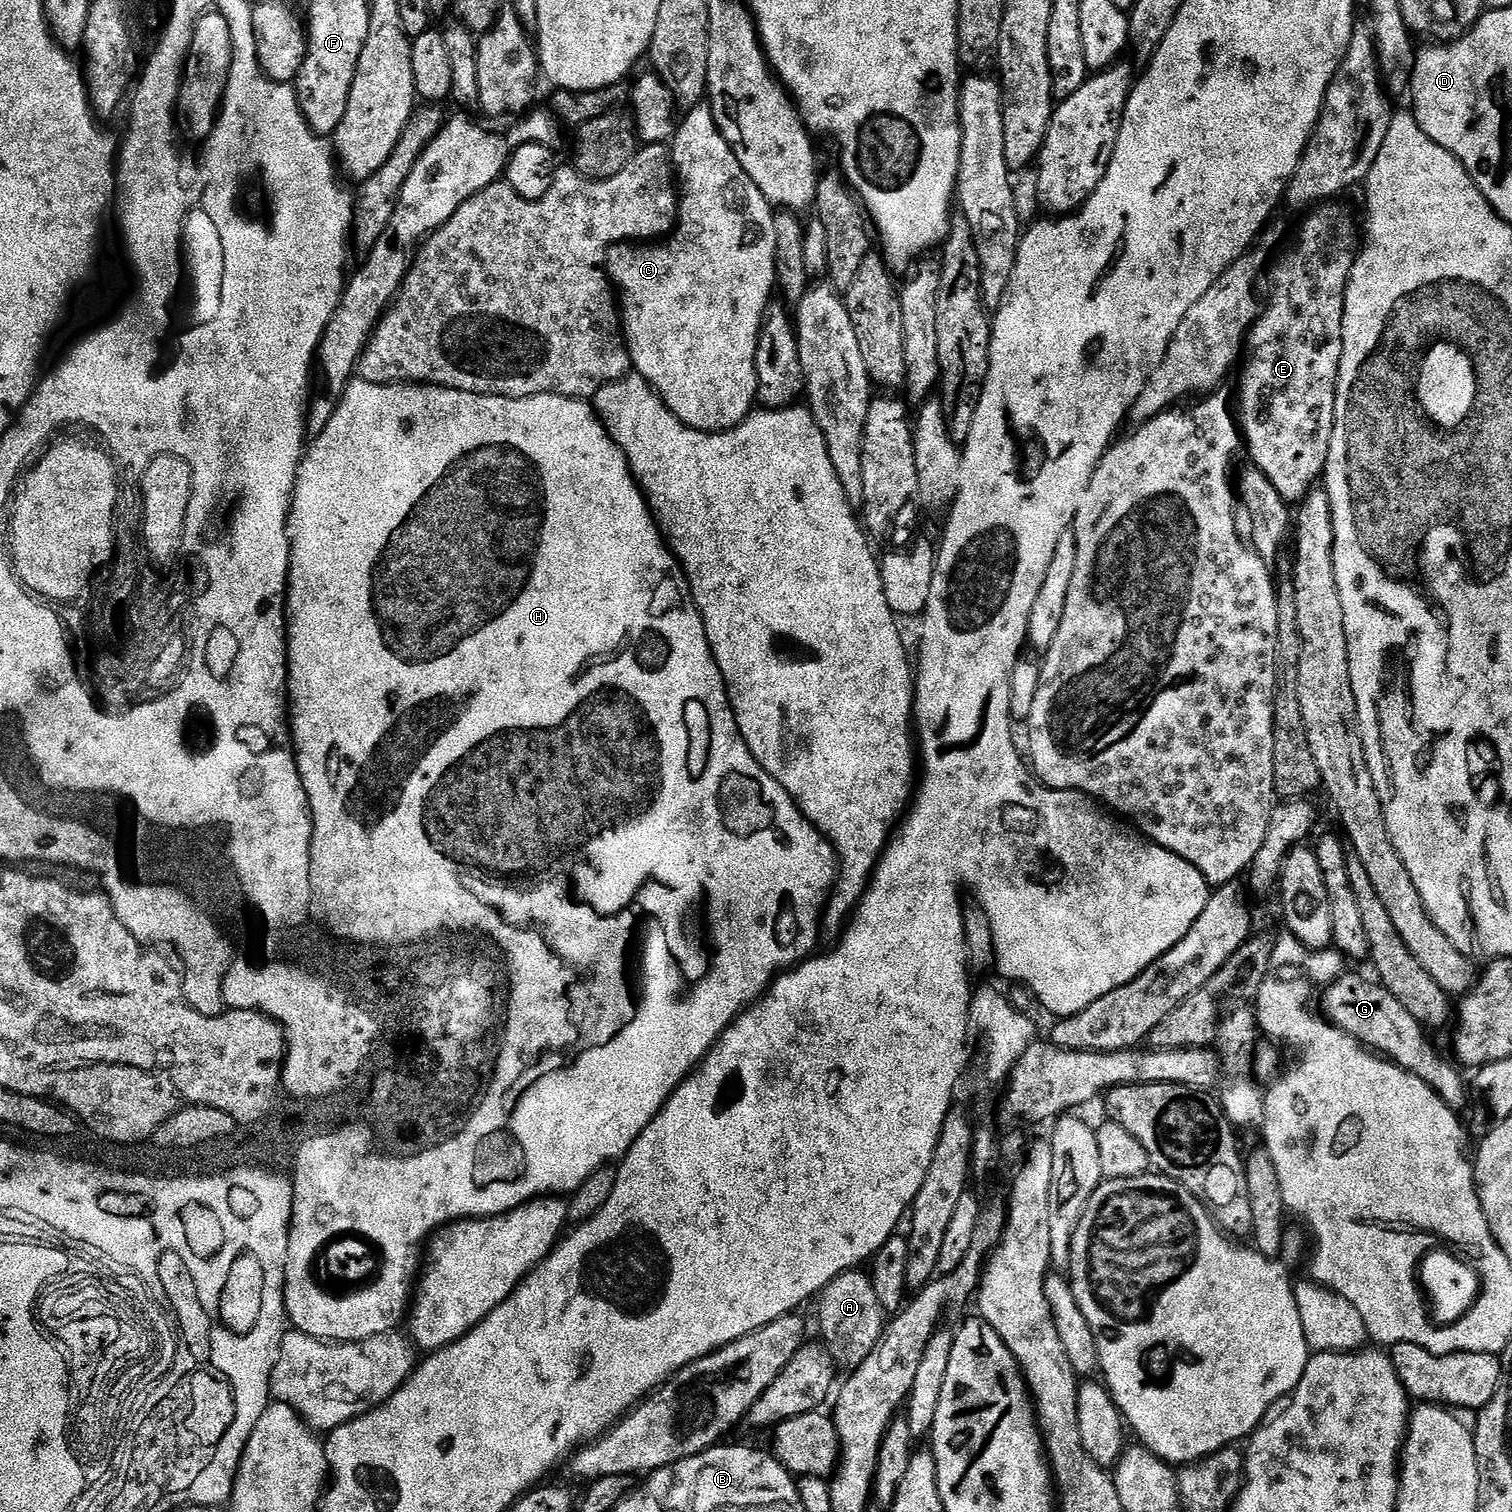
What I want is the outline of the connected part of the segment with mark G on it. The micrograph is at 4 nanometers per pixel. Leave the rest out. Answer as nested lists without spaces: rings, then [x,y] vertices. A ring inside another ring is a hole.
[[[1345,974],[1327,985],[1323,992],[1323,1015],[1332,1027],[1350,1034],[1373,1053],[1385,1052],[1390,1059],[1396,1060],[1398,1067],[1405,1068],[1412,1076],[1417,1076],[1425,1084],[1425,1089],[1437,1092],[1445,1109],[1467,1109],[1470,1103],[1470,1088],[1466,1083],[1466,1076],[1464,1080],[1465,1073],[1451,1059],[1448,1061],[1446,1057],[1436,1053],[1435,1046],[1424,1037],[1424,1025],[1419,1024],[1414,1014],[1408,1013],[1402,1007],[1402,1002],[1398,1002],[1398,998],[1390,994],[1390,990],[1383,988],[1375,979],[1367,980],[1364,976]]]

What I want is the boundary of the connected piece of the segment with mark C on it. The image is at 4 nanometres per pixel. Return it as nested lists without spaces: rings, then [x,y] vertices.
[[[701,102],[695,108],[687,109],[688,116],[679,121],[675,136],[670,141],[672,163],[678,177],[678,195],[680,198],[680,214],[674,231],[663,242],[625,242],[614,244],[608,249],[608,279],[612,281],[618,293],[618,307],[622,313],[624,339],[628,342],[628,353],[632,356],[632,367],[646,382],[650,384],[662,402],[686,426],[699,432],[724,432],[728,428],[738,426],[753,411],[757,403],[758,374],[756,373],[756,351],[760,328],[764,325],[764,315],[773,303],[774,289],[777,287],[775,270],[775,232],[774,208],[768,203],[762,190],[750,182],[746,170],[738,162],[734,150],[722,138],[718,126],[714,122],[714,114],[707,103]]]

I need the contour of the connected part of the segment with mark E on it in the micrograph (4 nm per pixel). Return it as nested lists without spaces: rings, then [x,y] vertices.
[[[1324,202],[1319,206],[1313,207],[1311,211],[1307,213],[1308,216],[1300,224],[1300,233],[1296,236],[1296,245],[1277,262],[1276,265],[1273,263],[1270,268],[1270,276],[1272,272],[1272,293],[1269,294],[1268,300],[1266,296],[1266,307],[1261,311],[1260,316],[1256,319],[1256,325],[1252,327],[1251,332],[1248,334],[1246,341],[1246,355],[1243,357],[1242,365],[1244,364],[1244,369],[1240,372],[1240,408],[1238,404],[1238,423],[1240,425],[1240,431],[1242,433],[1243,443],[1246,445],[1246,456],[1248,456],[1251,463],[1258,469],[1262,470],[1262,474],[1266,474],[1266,478],[1270,482],[1274,482],[1274,490],[1278,490],[1278,494],[1282,494],[1282,498],[1289,502],[1299,502],[1312,491],[1314,485],[1323,477],[1324,467],[1326,466],[1326,458],[1330,454],[1330,438],[1334,434],[1334,418],[1336,417],[1336,387],[1338,386],[1338,374],[1340,373],[1340,363],[1342,362],[1342,318],[1344,317],[1344,303],[1346,302],[1346,290],[1348,289],[1348,279],[1352,273],[1352,267],[1356,261],[1358,255],[1358,249],[1362,244],[1362,232],[1356,229],[1356,220],[1352,217],[1352,212],[1344,204],[1336,204],[1340,202]]]

